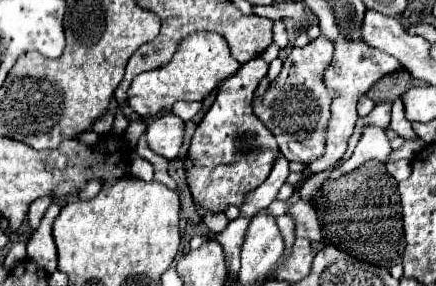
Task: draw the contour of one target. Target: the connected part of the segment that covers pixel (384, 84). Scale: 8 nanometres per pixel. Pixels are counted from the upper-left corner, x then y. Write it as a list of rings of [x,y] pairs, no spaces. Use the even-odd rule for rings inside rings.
[[[403,69],[403,71],[397,73],[397,75],[387,75],[385,79],[377,81],[377,83],[369,89],[367,97],[371,97],[375,103],[393,101],[395,97],[403,95],[403,93],[405,93],[409,87],[413,87],[413,85],[417,85],[417,81]]]

